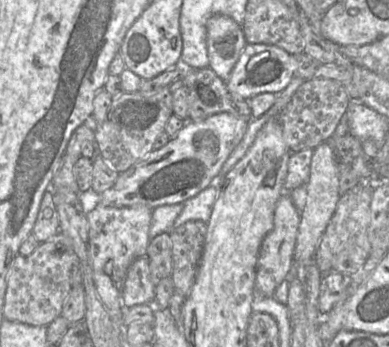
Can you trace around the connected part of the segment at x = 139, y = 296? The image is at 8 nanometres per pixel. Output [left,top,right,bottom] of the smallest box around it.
[121,258,155,308]

